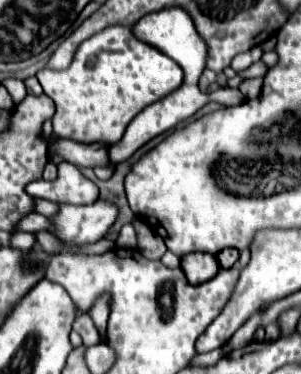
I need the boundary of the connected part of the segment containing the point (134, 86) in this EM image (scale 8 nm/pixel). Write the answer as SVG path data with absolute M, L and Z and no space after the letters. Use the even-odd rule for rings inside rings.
M109 26L95 36L87 38L83 44L79 44L73 62L65 70L51 70L43 68L37 72L37 80L41 82L45 94L55 102L57 112L53 116L53 130L59 138L69 138L75 142L103 142L103 144L115 144L121 140L125 128L129 122L149 104L155 100L161 100L169 92L181 86L183 82L183 70L175 60L159 52L157 48L141 42L135 38L133 28L129 26Z

